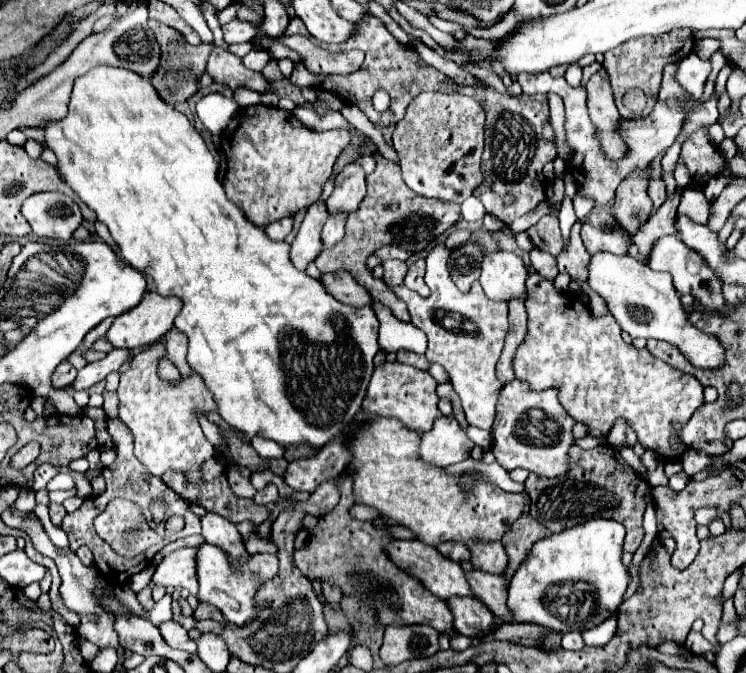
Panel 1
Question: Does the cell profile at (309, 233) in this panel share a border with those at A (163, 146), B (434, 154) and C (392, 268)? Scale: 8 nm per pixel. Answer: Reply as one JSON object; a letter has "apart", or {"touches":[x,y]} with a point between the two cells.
{"A":{"touches":[293,263]},"B":"apart","C":"apart"}

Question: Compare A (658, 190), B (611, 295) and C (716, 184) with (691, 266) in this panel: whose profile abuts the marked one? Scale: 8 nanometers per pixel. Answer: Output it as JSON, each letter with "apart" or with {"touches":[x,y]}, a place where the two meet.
{"A":"apart","B":{"touches":[664,272]},"C":"apart"}

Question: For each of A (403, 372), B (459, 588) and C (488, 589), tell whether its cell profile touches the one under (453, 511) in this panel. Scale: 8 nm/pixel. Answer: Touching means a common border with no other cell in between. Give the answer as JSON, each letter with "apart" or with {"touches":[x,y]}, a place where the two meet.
{"A":{"touches":[399,421]},"B":{"touches":[425,543]},"C":"apart"}

